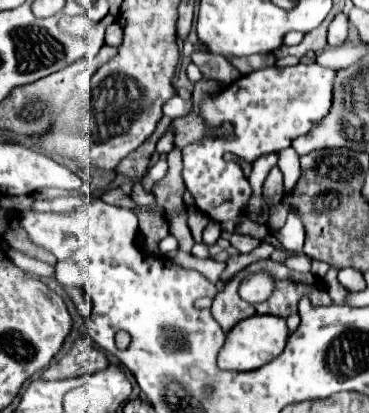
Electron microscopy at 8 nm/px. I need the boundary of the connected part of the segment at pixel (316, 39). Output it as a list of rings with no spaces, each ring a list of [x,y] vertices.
[[[320,24],[316,30],[312,30],[312,32],[308,32],[306,36],[304,36],[304,40],[298,44],[298,46],[290,46],[290,48],[280,48],[280,50],[276,50],[274,54],[276,56],[284,56],[284,54],[294,54],[294,56],[304,56],[308,50],[312,50],[312,52],[322,52],[328,44],[326,44],[326,28],[328,28],[328,24]]]

